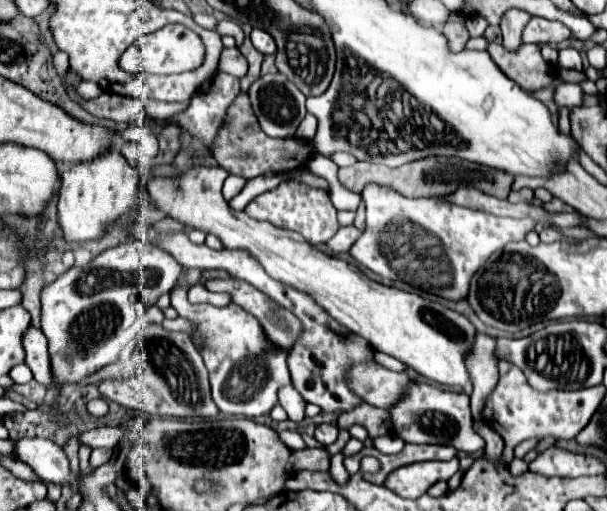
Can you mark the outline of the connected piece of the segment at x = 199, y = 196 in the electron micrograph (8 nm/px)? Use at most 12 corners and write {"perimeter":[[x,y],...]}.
{"perimeter":[[229,173],[151,179],[155,205],[435,383],[473,389],[477,329],[233,211]]}

